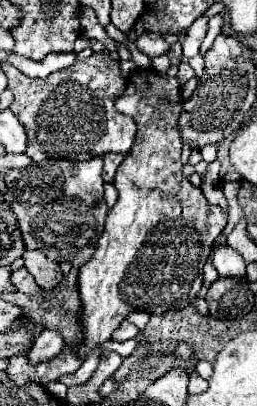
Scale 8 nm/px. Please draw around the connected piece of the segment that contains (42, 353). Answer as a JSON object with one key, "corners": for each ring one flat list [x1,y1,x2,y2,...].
{"corners":[[45,329,33,343,31,351,29,351,29,363,37,365,41,361,49,361,51,357,55,357,61,349,65,347,65,341,61,337,59,331,55,329]]}

